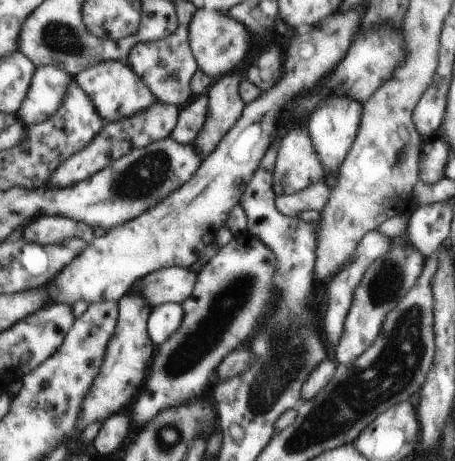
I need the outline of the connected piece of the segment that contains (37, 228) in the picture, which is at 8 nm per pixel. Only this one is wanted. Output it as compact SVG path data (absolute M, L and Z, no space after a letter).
M44 213L26 223L22 239L39 245L49 245L79 238L90 244L95 237L94 232L93 227L85 222Z

